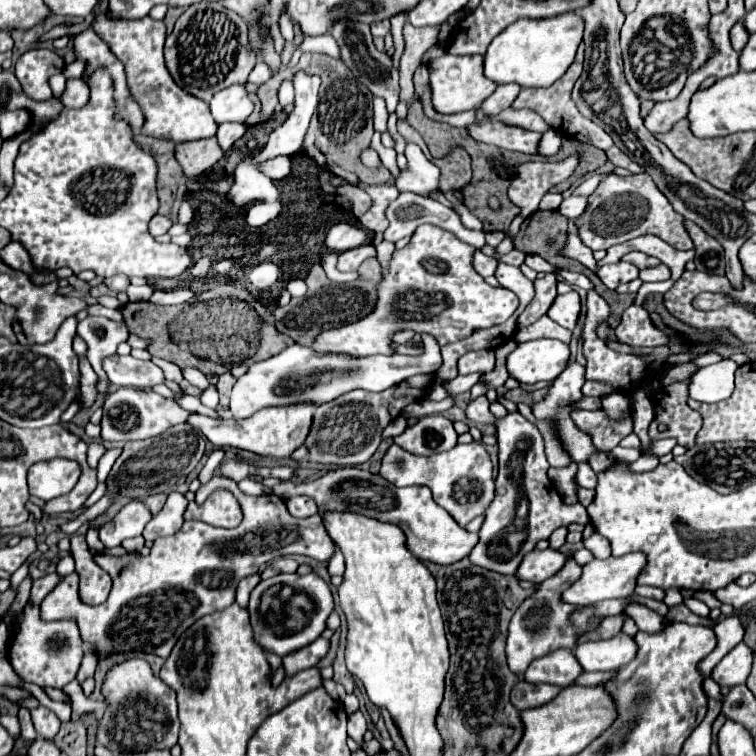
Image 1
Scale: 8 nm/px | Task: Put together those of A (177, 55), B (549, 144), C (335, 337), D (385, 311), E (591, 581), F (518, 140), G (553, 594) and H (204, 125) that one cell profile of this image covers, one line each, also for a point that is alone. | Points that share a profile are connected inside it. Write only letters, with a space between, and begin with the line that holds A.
A
B
C D
E
F
G
H

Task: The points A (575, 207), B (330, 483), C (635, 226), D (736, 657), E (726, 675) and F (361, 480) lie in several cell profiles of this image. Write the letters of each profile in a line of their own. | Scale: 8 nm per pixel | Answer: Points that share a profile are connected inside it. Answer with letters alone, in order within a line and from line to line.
A
B F
C
D E

